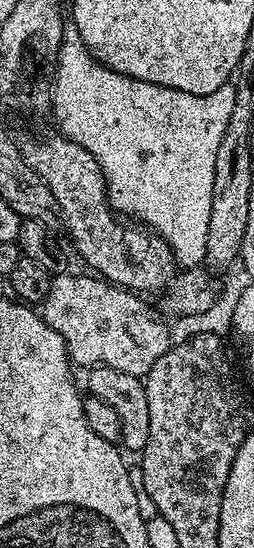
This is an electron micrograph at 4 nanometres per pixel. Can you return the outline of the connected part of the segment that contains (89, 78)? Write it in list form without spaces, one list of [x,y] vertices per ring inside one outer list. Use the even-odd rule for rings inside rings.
[[[71,33],[59,49],[49,107],[52,112],[55,110],[58,130],[97,157],[97,165],[101,165],[101,173],[107,182],[107,200],[116,212],[157,232],[171,247],[176,264],[185,268],[200,266],[207,257],[213,169],[217,165],[217,148],[221,146],[221,137],[225,137],[234,104],[235,88],[230,82],[208,95],[194,95],[110,71],[92,57],[78,35]]]

